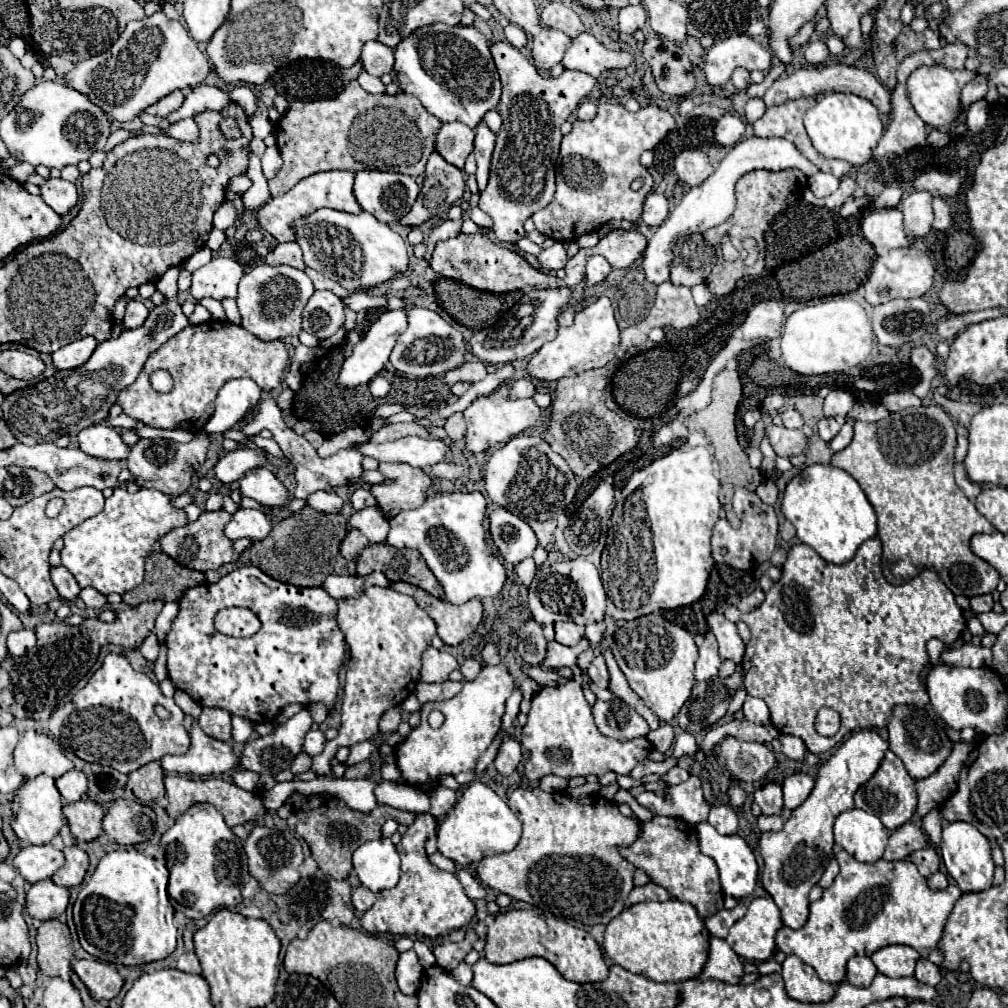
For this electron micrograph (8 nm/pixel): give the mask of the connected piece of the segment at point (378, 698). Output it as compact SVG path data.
M372 586L360 598L346 598L338 602L338 626L350 646L350 662L346 666L344 700L342 700L342 728L338 738L330 740L322 754L314 756L312 770L318 774L330 772L330 760L338 746L354 746L370 740L378 732L380 716L408 698L420 678L420 658L430 646L436 624L416 604L412 596L400 594L392 588Z

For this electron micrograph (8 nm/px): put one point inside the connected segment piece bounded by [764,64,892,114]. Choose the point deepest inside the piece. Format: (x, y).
(812, 81)

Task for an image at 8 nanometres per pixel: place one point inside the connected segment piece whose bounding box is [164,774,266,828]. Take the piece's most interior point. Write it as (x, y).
(237, 806)

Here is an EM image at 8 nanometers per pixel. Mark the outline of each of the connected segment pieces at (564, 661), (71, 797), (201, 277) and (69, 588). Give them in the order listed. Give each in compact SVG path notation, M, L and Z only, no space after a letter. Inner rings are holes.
M585 637L576 644L576 646L564 646L564 644L558 644L556 640L548 642L548 654L546 654L546 660L544 660L544 666L546 668L562 668L562 666L574 666L576 664L576 658L580 652L584 652L586 648L589 648L589 642Z
M70 770L64 776L60 776L56 780L56 786L58 786L58 790L60 790L66 804L68 802L78 802L88 790L86 776L84 776L84 772L78 772L78 770Z
M226 256L212 258L206 266L198 268L192 274L190 294L200 302L202 298L236 298L238 282L244 276L244 268Z
M64 566L52 568L50 572L52 572L52 582L54 582L60 598L62 598L62 600L68 600L68 602L76 600L78 594L80 594L80 586L76 584L74 576L72 576Z

